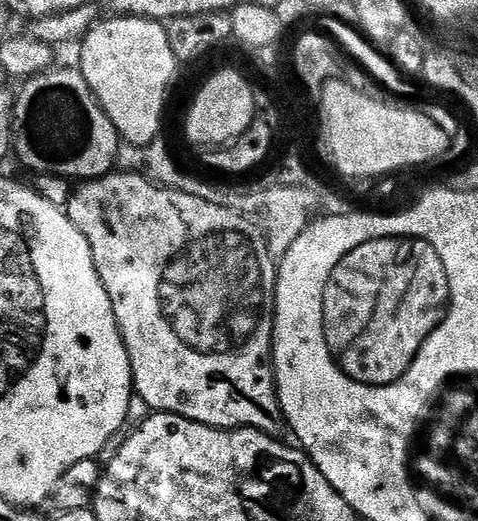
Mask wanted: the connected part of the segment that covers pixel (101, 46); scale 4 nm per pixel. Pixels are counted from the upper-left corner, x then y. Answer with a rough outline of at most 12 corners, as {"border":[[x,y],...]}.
{"border":[[112,16],[78,69],[125,143],[160,130],[178,63],[163,21]]}

